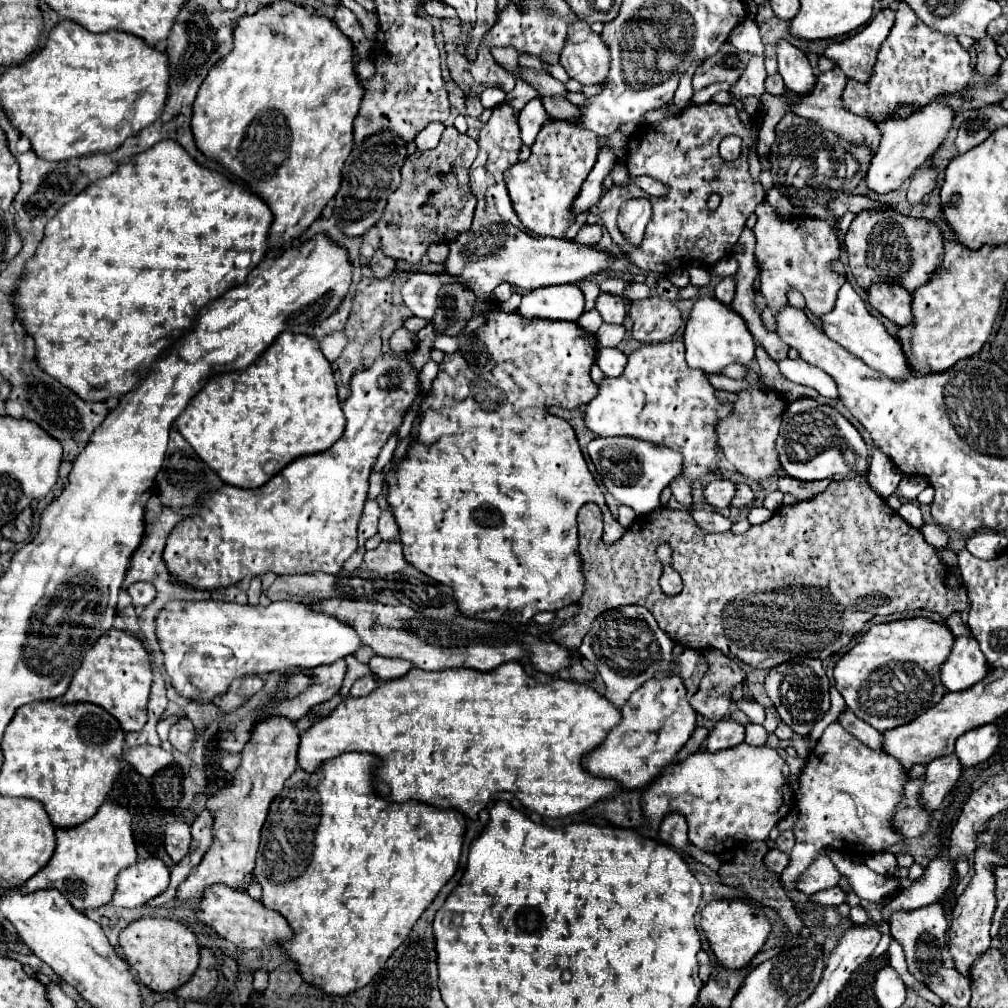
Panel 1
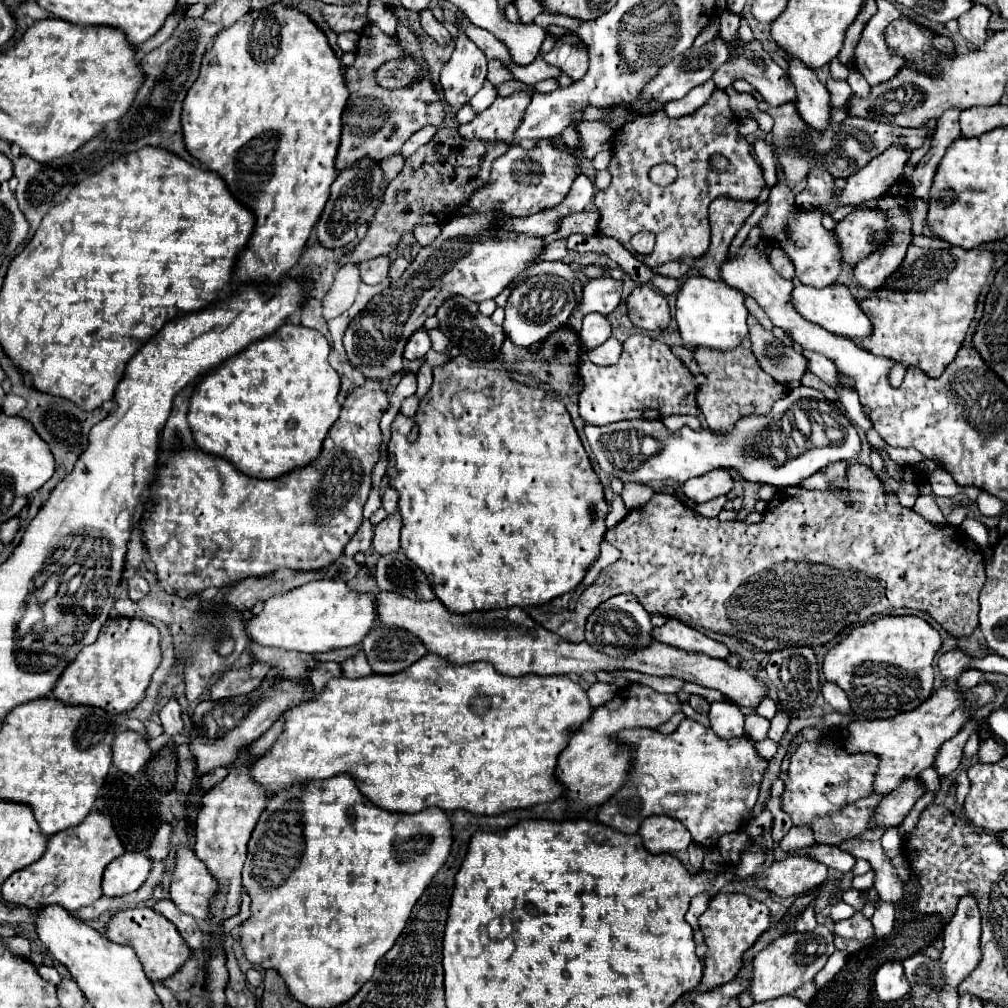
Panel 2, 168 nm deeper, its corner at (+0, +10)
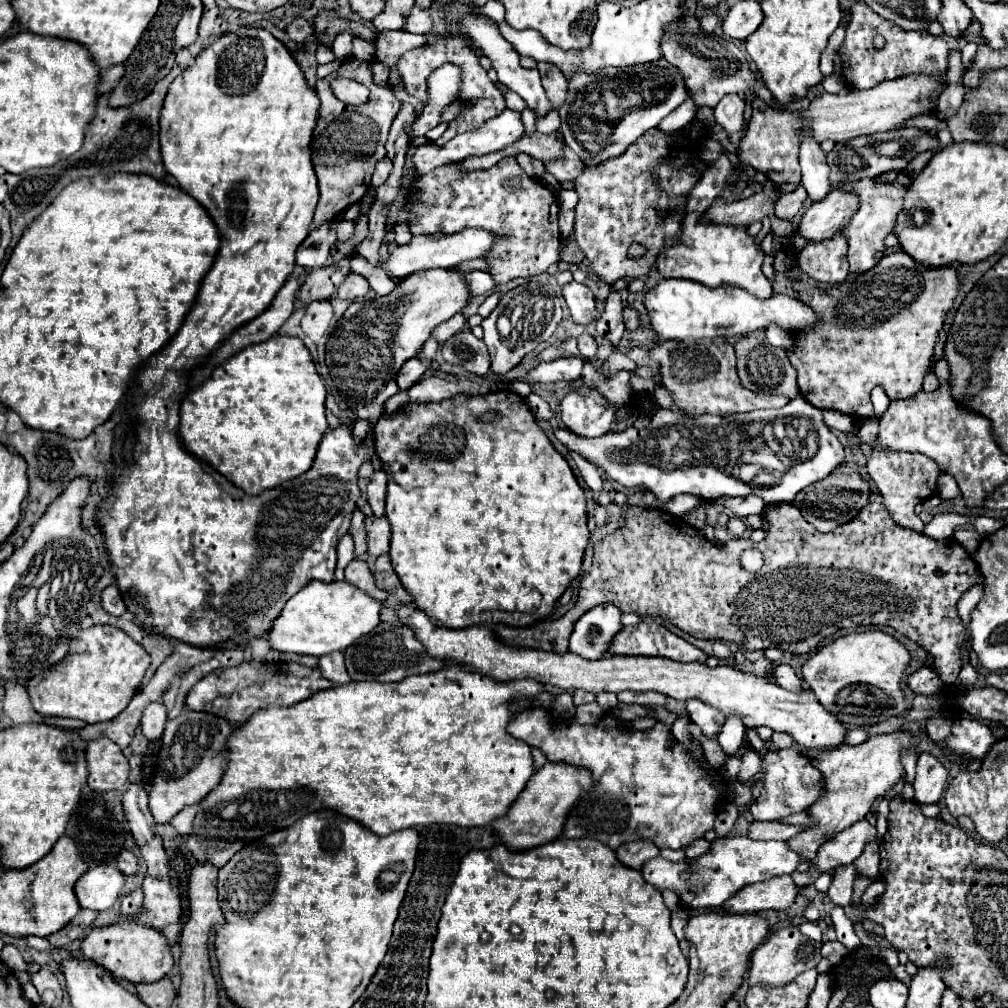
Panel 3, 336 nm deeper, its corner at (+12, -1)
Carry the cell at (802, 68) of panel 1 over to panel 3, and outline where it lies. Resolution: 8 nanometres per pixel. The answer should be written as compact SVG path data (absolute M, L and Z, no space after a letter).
M808 126L804 128L804 132L800 132L800 168L802 186L806 188L810 200L822 200L832 190L828 182L830 168L826 164L826 152L820 148L818 140L814 140Z

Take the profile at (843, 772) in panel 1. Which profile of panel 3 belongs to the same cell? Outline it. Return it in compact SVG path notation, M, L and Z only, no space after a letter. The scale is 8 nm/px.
M784 748L778 752L768 752L768 756L764 756L762 768L766 770L766 776L764 776L766 786L764 786L764 792L750 806L750 812L756 820L774 822L774 820L788 818L790 814L804 812L814 802L818 802L820 796L824 794L822 772L818 768L814 768L812 762L806 756L802 756L796 748Z

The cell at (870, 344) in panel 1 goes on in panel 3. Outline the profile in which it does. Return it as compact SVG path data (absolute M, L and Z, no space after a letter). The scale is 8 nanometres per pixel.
M662 280L646 294L644 304L650 312L652 328L662 340L716 340L746 336L768 328L770 324L776 324L788 332L798 332L820 324L820 316L794 296L774 294L768 300L756 300L754 296L748 296L748 292L740 292L740 288L720 288L720 292L716 292L692 280Z

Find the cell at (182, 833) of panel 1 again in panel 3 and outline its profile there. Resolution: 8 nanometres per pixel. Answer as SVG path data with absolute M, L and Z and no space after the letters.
M124 850L118 856L118 870L124 872L126 876L132 876L138 872L138 856L132 850Z

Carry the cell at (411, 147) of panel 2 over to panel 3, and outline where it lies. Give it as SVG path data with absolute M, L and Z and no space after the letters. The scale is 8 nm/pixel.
M382 158L382 160L376 164L374 176L372 176L372 186L384 184L386 178L390 176L390 172L392 172L392 160L390 160L390 158Z

